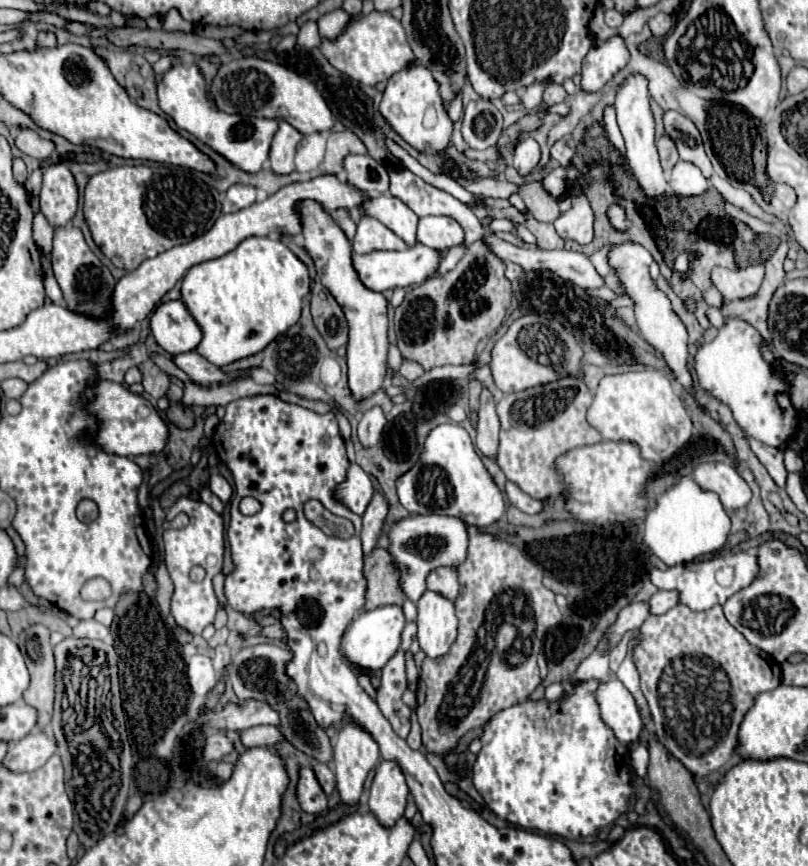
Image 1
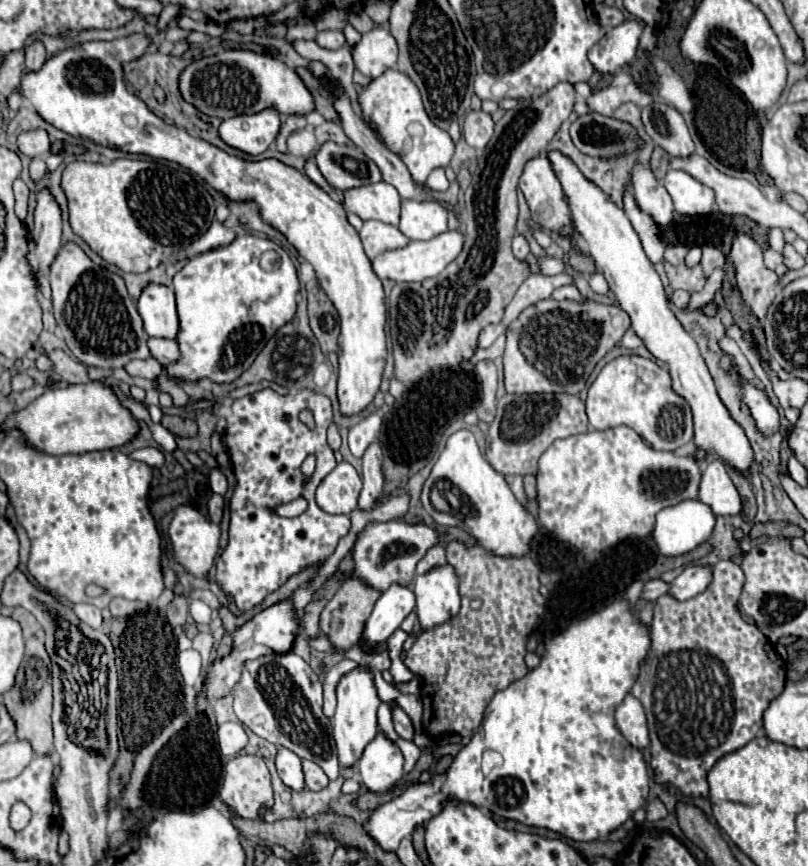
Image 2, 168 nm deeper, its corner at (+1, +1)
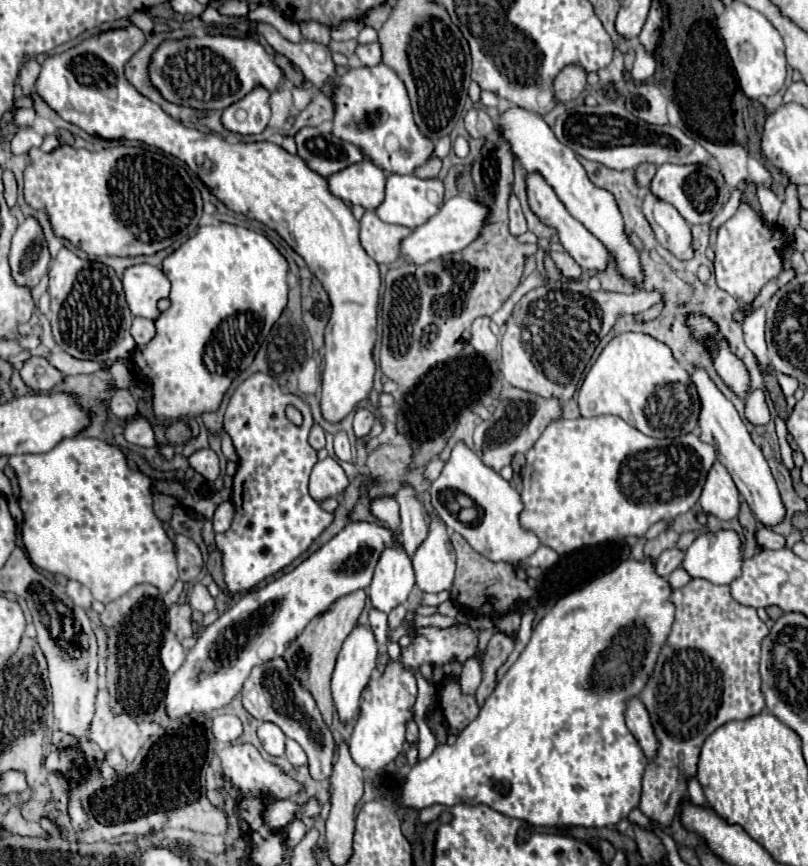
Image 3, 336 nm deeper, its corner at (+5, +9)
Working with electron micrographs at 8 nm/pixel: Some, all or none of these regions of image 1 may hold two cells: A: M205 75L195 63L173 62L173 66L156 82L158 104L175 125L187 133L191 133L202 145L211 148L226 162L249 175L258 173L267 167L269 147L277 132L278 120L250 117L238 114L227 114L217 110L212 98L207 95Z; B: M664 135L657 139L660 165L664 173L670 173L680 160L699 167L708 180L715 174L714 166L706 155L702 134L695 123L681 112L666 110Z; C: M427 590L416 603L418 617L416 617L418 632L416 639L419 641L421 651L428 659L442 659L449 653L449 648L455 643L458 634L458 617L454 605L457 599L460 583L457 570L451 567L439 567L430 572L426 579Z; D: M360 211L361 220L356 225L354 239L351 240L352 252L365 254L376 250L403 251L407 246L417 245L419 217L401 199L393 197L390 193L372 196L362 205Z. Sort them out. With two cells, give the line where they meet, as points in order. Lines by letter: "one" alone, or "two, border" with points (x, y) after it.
A: one
B: two, border (664, 134), (673, 141), (680, 159)
C: two, border (428, 590), (433, 590), (453, 602)
D: two, border (362, 213), (370, 214), (380, 220), (407, 245)

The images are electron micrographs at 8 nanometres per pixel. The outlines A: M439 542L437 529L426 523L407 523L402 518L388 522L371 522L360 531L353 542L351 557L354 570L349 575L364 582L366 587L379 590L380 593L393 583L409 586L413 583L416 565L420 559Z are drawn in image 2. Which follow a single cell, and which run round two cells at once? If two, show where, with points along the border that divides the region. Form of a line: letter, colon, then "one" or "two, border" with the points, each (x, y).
A: one

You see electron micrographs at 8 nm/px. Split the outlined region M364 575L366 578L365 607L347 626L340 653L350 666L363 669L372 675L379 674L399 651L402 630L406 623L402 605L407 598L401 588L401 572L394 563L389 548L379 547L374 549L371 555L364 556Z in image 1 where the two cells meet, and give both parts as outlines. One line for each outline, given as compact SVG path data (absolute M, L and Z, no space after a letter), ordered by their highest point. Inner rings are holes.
M379 547L371 552L371 555L364 556L364 575L366 578L366 603L364 610L373 610L385 605L400 605L406 601L406 595L401 588L401 572L394 563L393 555L389 548Z
M385 605L373 610L363 610L349 623L341 644L342 658L350 666L363 669L369 674L379 674L388 661L397 654L406 620L400 605Z

